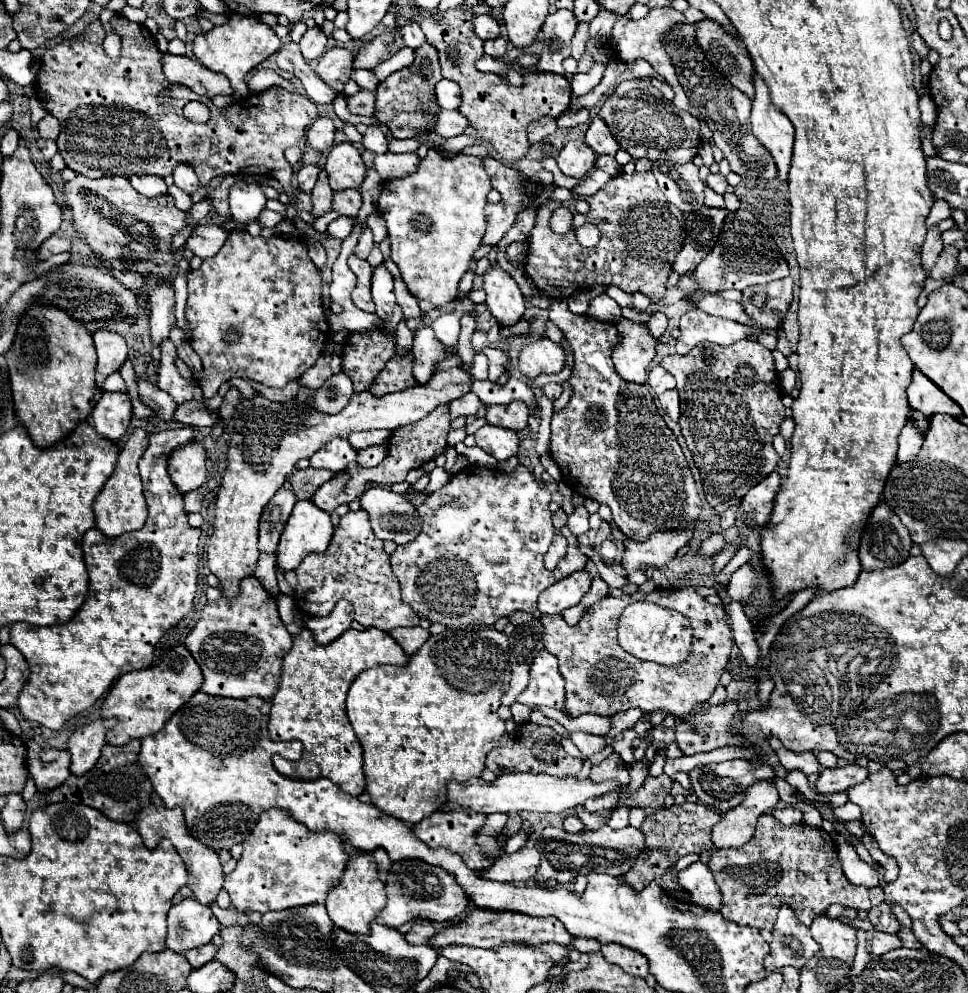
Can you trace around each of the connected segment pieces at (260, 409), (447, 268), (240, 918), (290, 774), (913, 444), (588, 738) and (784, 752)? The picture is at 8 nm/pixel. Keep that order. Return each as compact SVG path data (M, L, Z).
M449 368L437 372L425 386L413 386L401 392L385 394L381 398L371 392L353 394L351 402L339 414L327 416L317 414L311 406L303 406L299 400L287 404L269 402L265 396L245 400L239 404L233 416L235 428L229 444L229 464L223 474L223 482L217 494L215 506L215 532L209 542L207 562L209 570L219 580L219 590L223 596L233 600L239 594L239 584L243 578L253 576L255 564L259 560L259 518L265 504L281 488L287 476L293 472L295 464L303 458L311 458L321 446L333 438L347 438L351 432L387 428L413 424L433 412L437 406L451 404L453 400L471 392L473 378L463 368Z
M429 150L415 174L385 184L377 208L391 236L391 258L415 298L443 306L459 296L459 282L485 234L483 208L489 190L481 158L443 158L435 150Z
M217 904L211 906L211 912L213 912L215 918L221 922L221 926L237 926L237 924L248 923L257 924L262 916L259 912L252 912L250 915L239 914L237 910L233 910L233 906L227 908L227 910L223 910L223 908L219 908Z
M307 628L295 636L291 650L283 658L281 684L273 696L268 732L273 741L303 742L303 756L297 762L273 756L275 770L291 780L329 778L347 794L359 796L365 790L363 750L345 716L347 690L363 670L377 664L405 666L407 662L409 656L403 648L389 634L373 628L349 628L329 646L319 646Z
M909 420L901 434L899 434L899 452L897 452L897 462L907 462L907 460L913 460L917 456L917 452L921 450L921 444L923 444L923 436L921 436L921 430L917 430L917 426Z
M573 732L571 740L579 748L583 760L591 758L593 754L597 754L597 752L601 752L605 748L603 736L593 736L593 734L585 734L585 732Z
M769 736L769 746L775 750L785 770L801 770L807 776L819 772L819 762L813 752L791 752L779 742L777 736Z

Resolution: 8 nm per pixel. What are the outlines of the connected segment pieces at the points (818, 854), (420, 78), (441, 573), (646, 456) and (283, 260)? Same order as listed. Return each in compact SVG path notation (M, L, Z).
M765 814L759 818L755 826L755 834L745 846L723 848L723 850L713 852L709 860L709 868L713 870L715 882L719 884L721 894L723 894L721 914L727 920L733 920L735 924L751 926L757 930L773 930L773 924L775 924L775 918L781 906L789 906L797 914L797 920L805 926L811 926L815 916L825 914L831 904L841 904L841 906L849 906L855 910L871 908L869 888L853 886L845 878L841 870L841 862L837 858L837 848L825 830L811 828L807 824L795 824L787 828L773 814Z
M425 42L419 50L415 50L413 66L391 74L387 80L383 80L377 86L375 118L385 122L397 140L413 138L415 134L421 134L421 132L433 132L433 126L441 112L441 106L437 104L437 98L435 98L435 84L441 78L443 76L441 76L437 50L429 42Z
M521 464L511 474L481 466L467 466L457 472L447 486L433 492L427 502L417 508L423 518L423 530L417 540L397 546L397 550L391 554L391 570L401 582L403 602L409 604L419 618L451 628L493 626L499 618L511 616L517 610L533 614L537 610L537 598L543 590L567 578L575 570L585 568L589 560L579 550L577 536L563 526L561 534L569 544L567 554L555 570L547 570L543 566L543 556L555 536L549 504L551 492L545 488L545 484L535 480L531 470Z
M561 299L552 301L548 315L549 319L563 330L575 356L573 374L569 378L573 386L573 396L569 404L563 410L553 412L551 418L549 454L557 462L563 480L579 496L591 498L599 504L607 504L613 512L613 522L627 538L635 542L649 538L651 530L661 530L663 526L657 522L681 522L681 526L693 526L701 512L701 500L687 460L679 448L679 442L667 428L665 420L659 416L649 388L625 382L615 372L615 366L611 362L611 352L619 344L617 324L571 314L567 302Z
M231 232L223 248L213 258L203 260L199 270L189 272L187 286L189 298L185 318L189 324L191 346L203 362L205 376L199 384L205 402L213 398L219 386L231 378L281 388L293 380L299 380L299 376L323 354L323 346L329 340L329 324L321 306L321 276L307 254L303 238L277 235L269 239L261 236L253 238L249 232Z

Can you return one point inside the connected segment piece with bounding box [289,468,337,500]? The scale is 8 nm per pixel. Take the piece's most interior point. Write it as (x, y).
(306, 482)

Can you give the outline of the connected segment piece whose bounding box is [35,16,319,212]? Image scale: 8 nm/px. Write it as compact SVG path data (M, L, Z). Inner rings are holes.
M113 16L111 26L115 26L121 38L121 58L117 62L103 50L105 28L99 20L87 26L89 42L85 46L71 38L45 50L41 58L35 94L45 110L61 122L57 148L67 168L89 178L105 174L151 174L165 178L173 174L175 166L189 164L203 186L217 176L229 174L273 176L283 184L291 204L309 212L311 194L289 194L293 168L283 152L289 146L305 146L305 130L319 116L313 102L295 92L273 94L269 90L269 94L247 96L223 110L215 108L209 98L165 78L163 54L147 28L129 22L125 16ZM165 88L173 100L161 106L157 96ZM191 100L209 106L211 118L207 124L193 124L183 116L183 106Z

